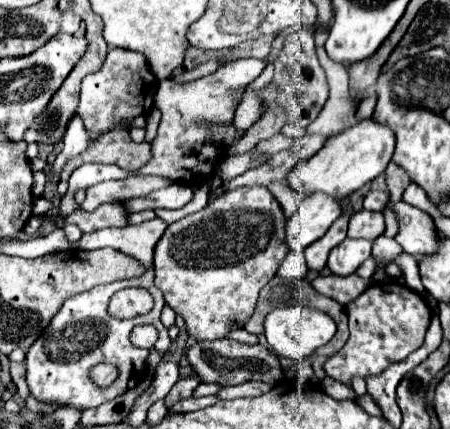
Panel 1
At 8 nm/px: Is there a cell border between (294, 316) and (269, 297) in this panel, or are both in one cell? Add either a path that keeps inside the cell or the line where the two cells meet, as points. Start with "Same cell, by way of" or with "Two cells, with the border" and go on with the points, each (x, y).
Two cells, with the border (264, 334), (266, 316), (273, 309), (290, 306), (317, 308), (329, 314), (337, 324)

